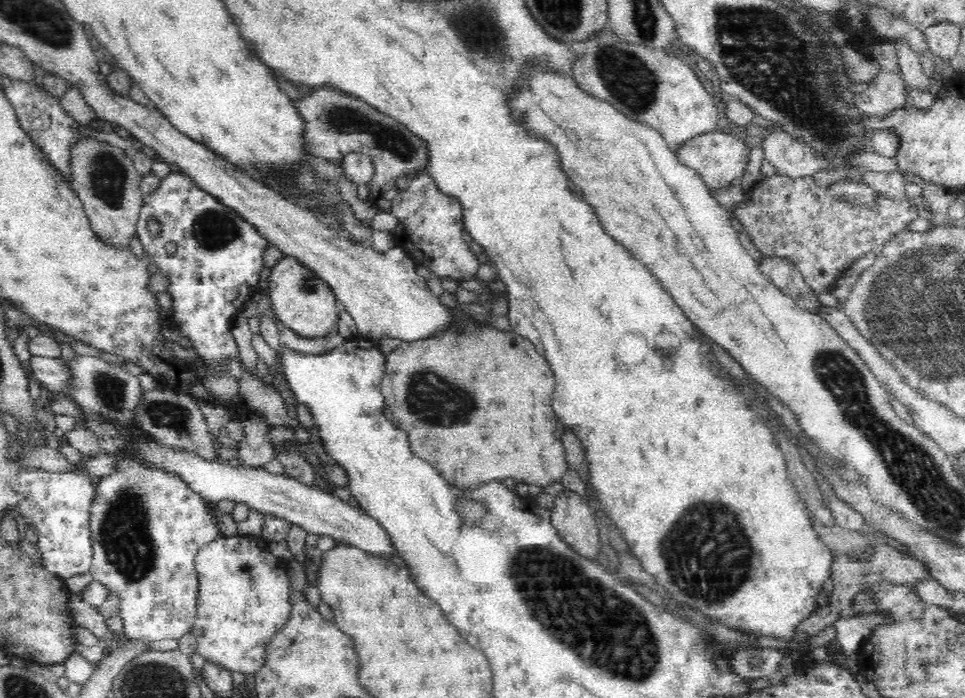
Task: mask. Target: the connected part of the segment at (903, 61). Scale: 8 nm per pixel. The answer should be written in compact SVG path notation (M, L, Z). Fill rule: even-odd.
M905 40L894 41L894 49L898 55L898 65L908 88L927 90L931 81L924 72L921 57Z

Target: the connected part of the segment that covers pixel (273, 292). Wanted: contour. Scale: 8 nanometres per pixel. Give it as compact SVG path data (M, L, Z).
M283 254L270 268L268 294L273 308L272 316L298 336L315 339L332 334L333 326L339 319L337 298L329 284L297 258Z

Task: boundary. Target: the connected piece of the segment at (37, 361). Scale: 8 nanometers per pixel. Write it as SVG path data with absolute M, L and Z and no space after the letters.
M31 355L29 362L31 374L40 384L45 384L48 390L53 393L68 390L66 382L70 378L70 373L68 373L68 367L61 357L46 358Z

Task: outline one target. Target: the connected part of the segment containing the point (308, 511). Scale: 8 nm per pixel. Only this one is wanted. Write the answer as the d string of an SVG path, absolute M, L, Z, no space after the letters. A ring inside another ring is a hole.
M149 436L142 439L142 442L134 442L134 455L138 455L142 461L148 461L159 468L175 472L188 483L192 491L211 504L220 500L244 502L251 509L259 510L264 515L274 514L278 518L284 518L293 525L302 527L307 533L326 534L334 538L336 543L345 542L366 553L387 559L394 556L400 557L400 553L394 549L393 540L388 532L366 511L344 502L333 493L326 493L316 487L301 484L286 474L268 473L264 469L242 465L232 467L227 462L207 462L196 454L163 446Z

